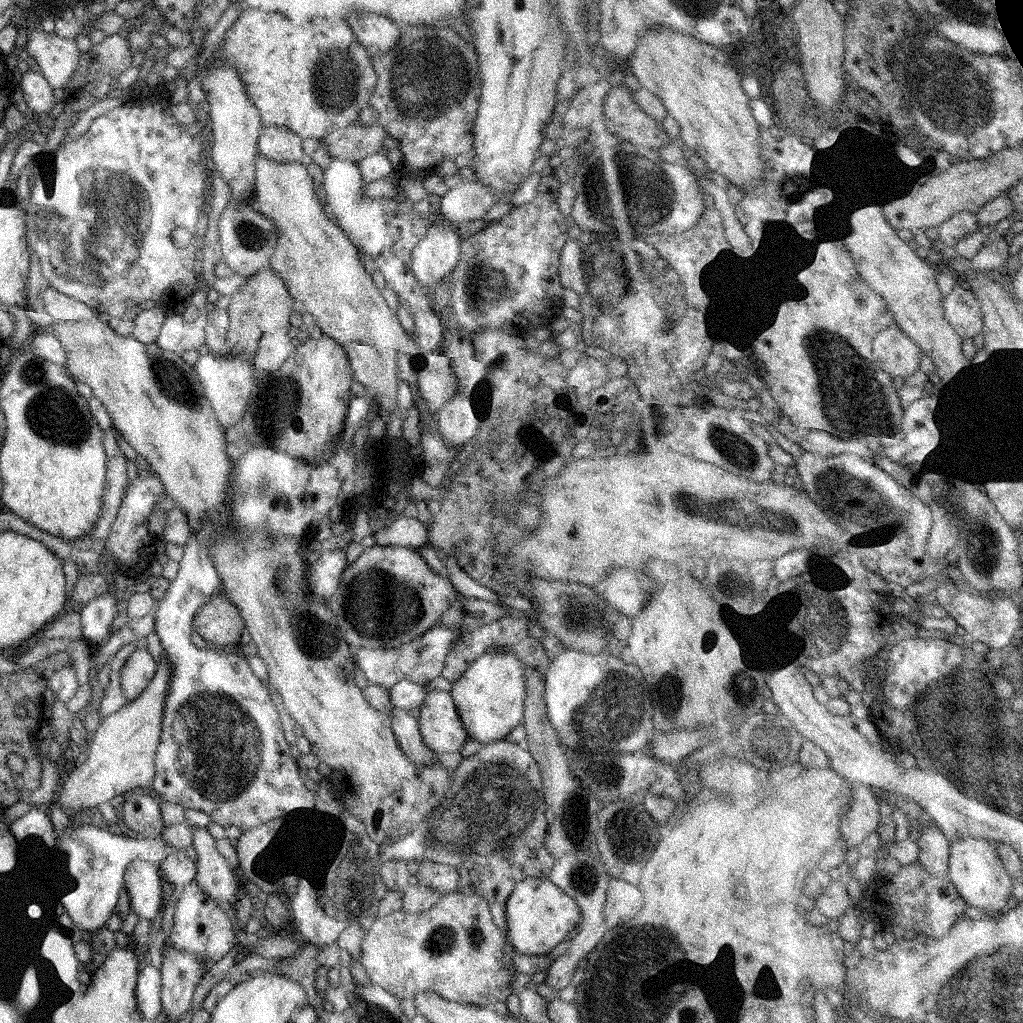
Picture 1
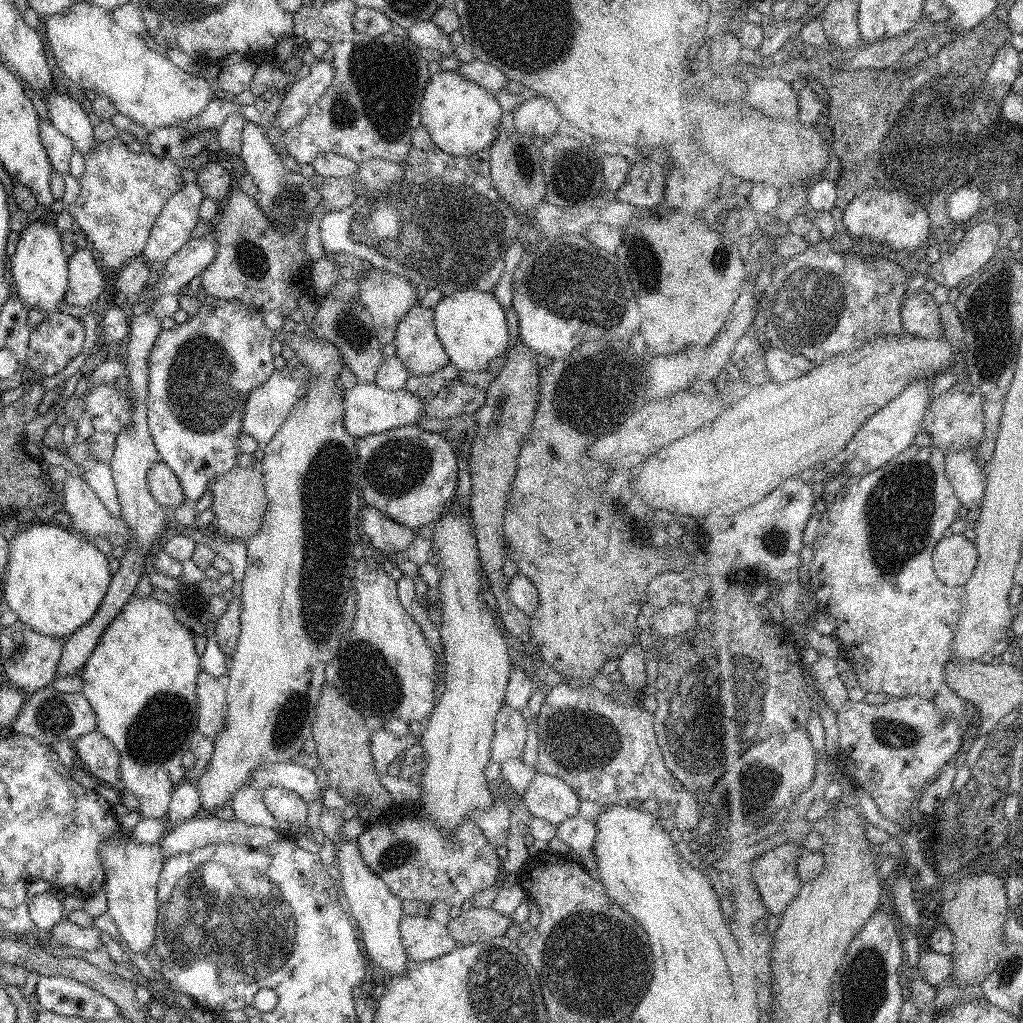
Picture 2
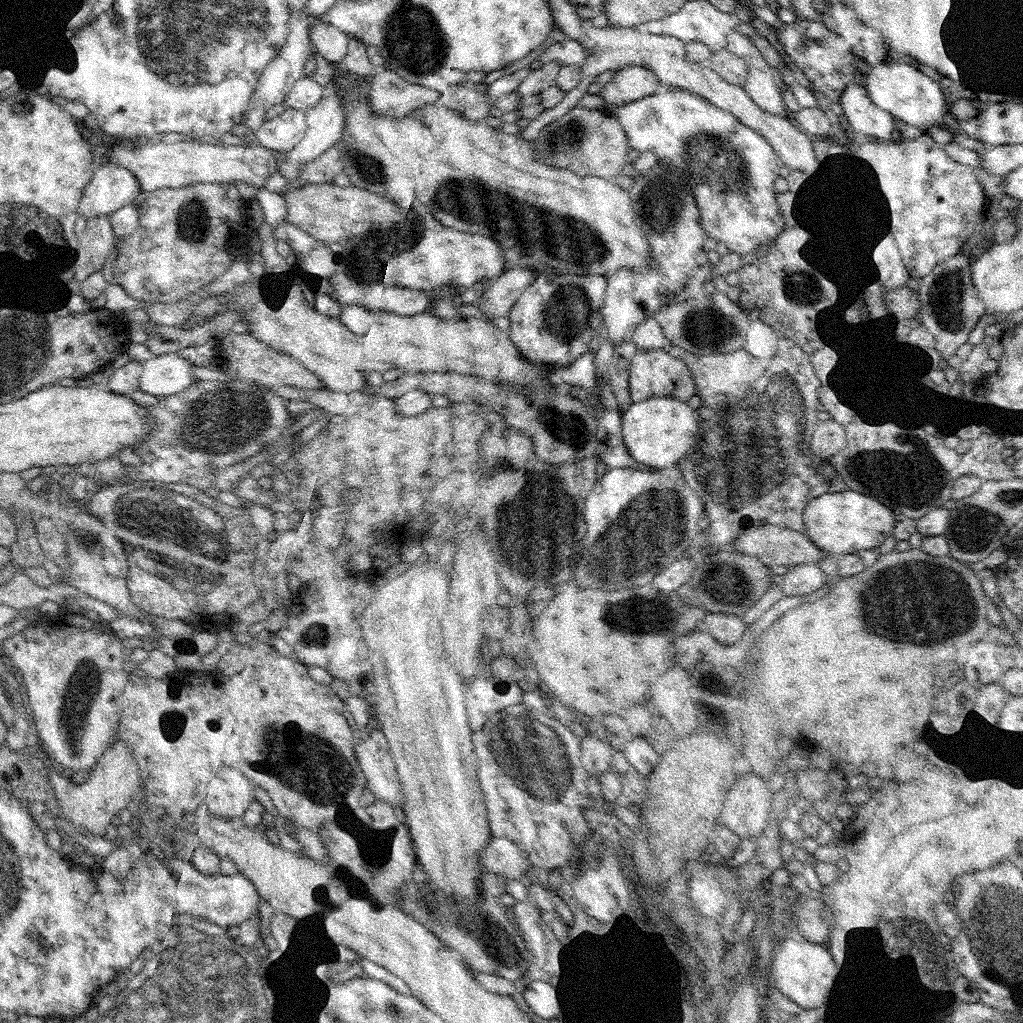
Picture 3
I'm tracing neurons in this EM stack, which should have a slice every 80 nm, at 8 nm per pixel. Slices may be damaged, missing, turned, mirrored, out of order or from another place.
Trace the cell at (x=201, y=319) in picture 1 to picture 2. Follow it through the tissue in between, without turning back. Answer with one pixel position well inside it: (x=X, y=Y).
(x=291, y=776)

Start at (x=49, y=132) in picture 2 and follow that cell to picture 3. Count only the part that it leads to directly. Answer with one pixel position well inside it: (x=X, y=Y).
(x=1002, y=160)

